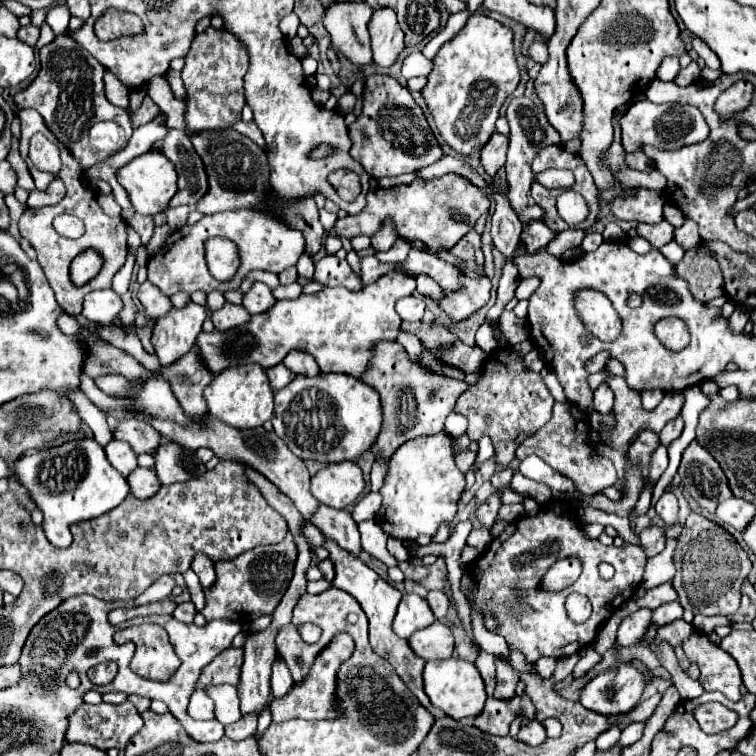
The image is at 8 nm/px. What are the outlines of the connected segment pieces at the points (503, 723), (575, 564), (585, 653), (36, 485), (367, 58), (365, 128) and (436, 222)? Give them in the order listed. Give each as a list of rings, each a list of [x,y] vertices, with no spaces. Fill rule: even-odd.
[[[515,696],[511,702],[501,702],[497,698],[487,698],[483,712],[475,718],[475,726],[487,734],[495,736],[507,736],[509,734],[509,724],[525,712],[525,720],[535,718],[535,708],[529,700],[529,696]]]
[[[565,558],[565,560],[555,562],[555,564],[547,570],[547,574],[541,578],[539,586],[541,586],[545,592],[559,592],[559,590],[571,586],[581,572],[581,563],[578,558]]]
[[[583,648],[581,650],[581,660],[579,664],[575,666],[573,670],[573,678],[583,678],[595,664],[601,662],[601,654],[597,654],[595,650],[589,650],[589,648]]]
[[[93,438],[69,440],[49,450],[35,450],[7,462],[7,466],[9,480],[17,480],[27,488],[31,500],[43,512],[45,536],[59,548],[67,548],[71,544],[71,524],[91,520],[113,510],[129,494],[125,476],[113,470],[107,462],[105,450]]]
[[[337,2],[325,8],[323,24],[331,34],[333,46],[353,64],[371,62],[371,44],[367,22],[373,8],[365,2]]]
[[[371,74],[365,78],[363,108],[359,118],[351,124],[349,136],[353,142],[349,154],[373,178],[409,174],[437,162],[443,156],[443,150],[437,144],[419,104],[411,98],[407,88],[385,74]]]
[[[445,174],[441,178],[429,182],[411,182],[409,186],[393,186],[393,188],[375,188],[367,194],[367,206],[357,216],[339,218],[335,224],[335,232],[341,238],[355,238],[359,234],[373,236],[381,226],[383,218],[391,216],[397,224],[399,236],[407,240],[421,240],[431,252],[439,248],[453,248],[461,236],[465,236],[477,222],[481,214],[489,210],[489,200],[481,194],[477,186],[473,186],[467,178],[457,174]]]

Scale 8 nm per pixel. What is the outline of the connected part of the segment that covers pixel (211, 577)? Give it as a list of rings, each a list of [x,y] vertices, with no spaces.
[[[205,554],[195,556],[195,560],[191,564],[191,570],[199,576],[203,590],[209,590],[215,584],[215,564]]]

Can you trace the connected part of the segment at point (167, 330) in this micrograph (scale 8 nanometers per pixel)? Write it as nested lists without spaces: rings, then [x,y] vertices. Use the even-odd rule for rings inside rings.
[[[187,302],[183,308],[171,308],[153,324],[151,342],[161,364],[171,364],[193,348],[201,324],[207,318],[207,308]]]

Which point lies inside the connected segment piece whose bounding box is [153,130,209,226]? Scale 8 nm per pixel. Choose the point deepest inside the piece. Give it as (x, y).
(193, 183)

